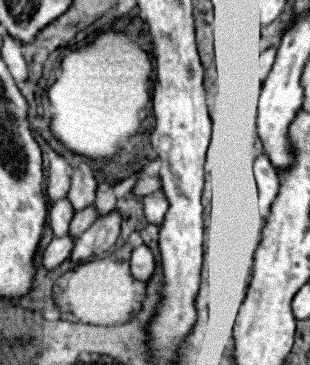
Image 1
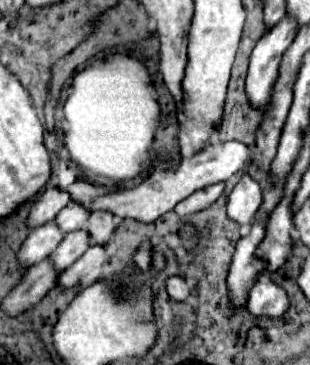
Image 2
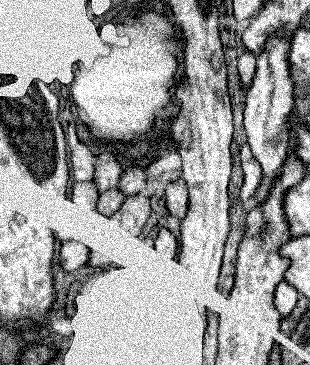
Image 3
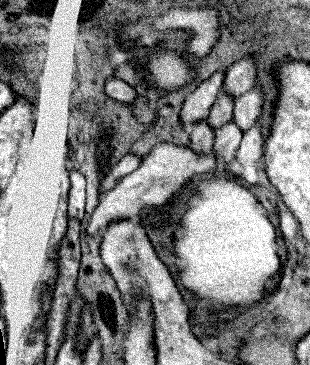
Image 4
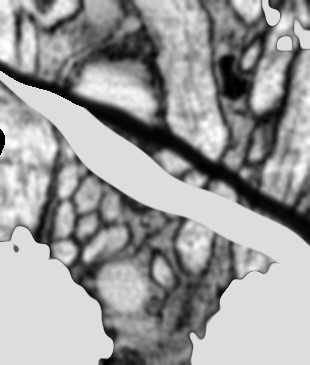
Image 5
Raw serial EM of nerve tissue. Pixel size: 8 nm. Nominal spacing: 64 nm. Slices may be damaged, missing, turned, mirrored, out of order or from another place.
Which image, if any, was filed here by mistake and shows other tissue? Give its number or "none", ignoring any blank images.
none

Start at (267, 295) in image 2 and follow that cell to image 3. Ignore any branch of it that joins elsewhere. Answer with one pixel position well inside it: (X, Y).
(287, 299)

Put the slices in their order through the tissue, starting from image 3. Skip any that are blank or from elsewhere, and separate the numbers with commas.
3, 1, 5, 4, 2

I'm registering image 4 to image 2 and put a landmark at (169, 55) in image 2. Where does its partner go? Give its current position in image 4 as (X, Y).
(176, 310)

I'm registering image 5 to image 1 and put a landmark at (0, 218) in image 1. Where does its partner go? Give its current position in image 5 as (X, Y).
(11, 208)

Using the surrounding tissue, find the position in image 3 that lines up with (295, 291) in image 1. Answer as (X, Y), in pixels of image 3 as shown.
(275, 285)

